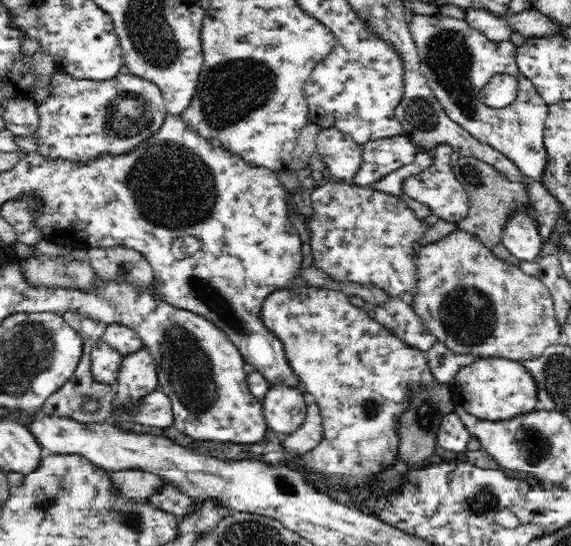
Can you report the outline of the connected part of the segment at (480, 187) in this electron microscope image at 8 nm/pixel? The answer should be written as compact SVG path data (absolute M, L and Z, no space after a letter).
M460 156L451 168L456 179L468 192L470 202L468 215L456 223L458 229L474 234L486 247L498 245L502 241L502 231L510 215L527 205L527 184L522 180L508 179L506 175L498 173L492 164L474 156Z

